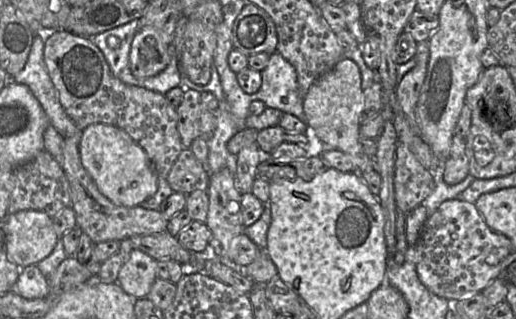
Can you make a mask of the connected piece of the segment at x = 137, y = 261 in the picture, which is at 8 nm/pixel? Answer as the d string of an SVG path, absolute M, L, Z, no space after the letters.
M133 249L118 273L117 283L134 299L147 297L157 278L157 261L139 249Z

